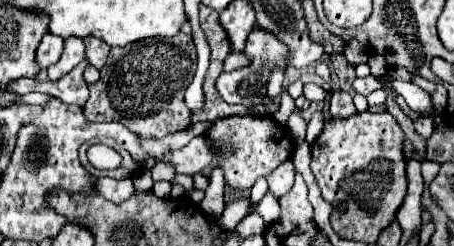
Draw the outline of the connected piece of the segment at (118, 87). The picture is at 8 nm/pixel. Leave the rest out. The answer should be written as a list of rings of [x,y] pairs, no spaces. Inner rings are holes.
[[[179,32],[173,38],[147,38],[123,48],[115,46],[109,52],[107,64],[101,70],[101,78],[89,84],[89,100],[83,106],[83,114],[91,122],[121,122],[141,138],[163,138],[177,130],[185,130],[191,124],[191,110],[185,106],[183,94],[191,84],[197,68],[197,52],[191,36]],[[163,78],[163,94],[159,90]],[[141,86],[143,88],[135,90]]]

